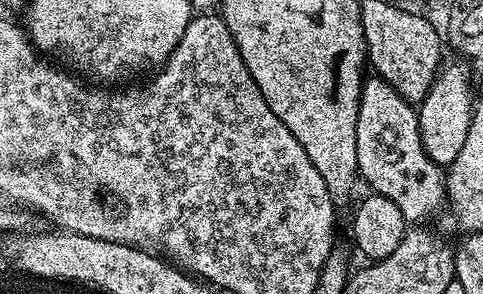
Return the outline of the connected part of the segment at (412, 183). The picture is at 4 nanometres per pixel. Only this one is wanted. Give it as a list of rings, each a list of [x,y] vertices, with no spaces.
[[[367,77],[363,80],[359,108],[357,109],[357,165],[359,179],[367,182],[372,192],[381,197],[389,197],[397,209],[407,218],[408,224],[423,225],[434,213],[435,207],[444,206],[447,194],[444,168],[425,153],[421,145],[421,129],[419,128],[418,110],[393,89],[393,85],[378,77]]]

